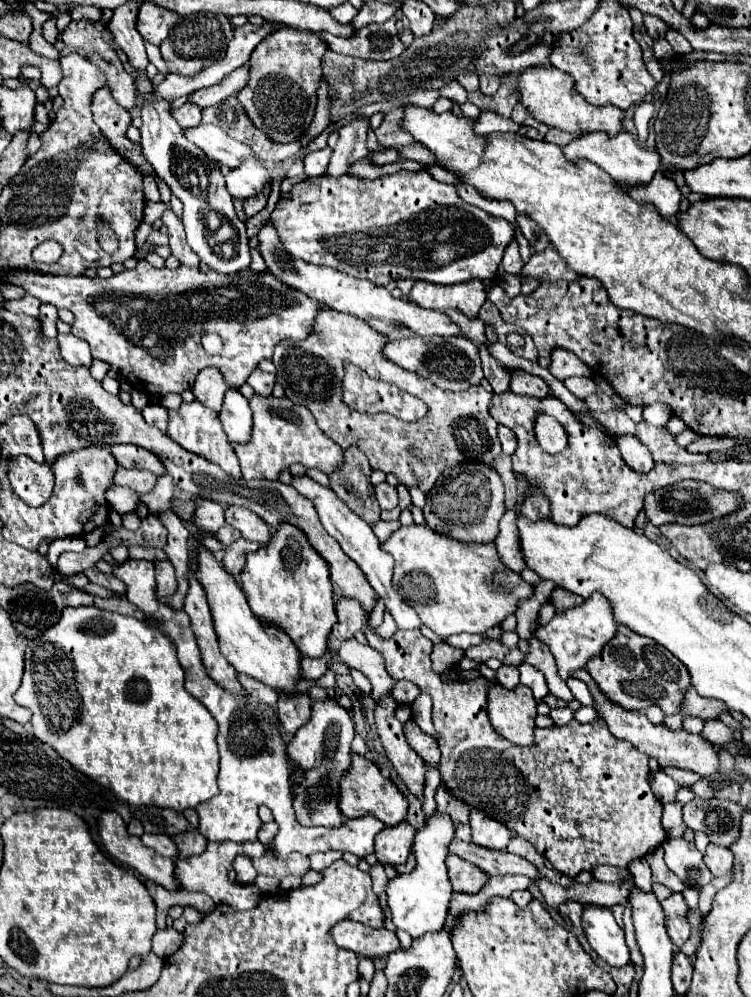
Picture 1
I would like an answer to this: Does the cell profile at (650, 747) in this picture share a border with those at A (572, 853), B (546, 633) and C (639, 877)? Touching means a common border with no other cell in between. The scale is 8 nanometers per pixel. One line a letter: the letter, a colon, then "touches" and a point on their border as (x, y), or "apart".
A: touches (624, 740)
B: touches (577, 669)
C: apart

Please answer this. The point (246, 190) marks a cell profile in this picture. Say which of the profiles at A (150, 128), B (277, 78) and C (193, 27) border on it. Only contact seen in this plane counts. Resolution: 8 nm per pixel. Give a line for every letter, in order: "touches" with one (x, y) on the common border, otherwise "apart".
A: touches (227, 188)
B: apart
C: apart

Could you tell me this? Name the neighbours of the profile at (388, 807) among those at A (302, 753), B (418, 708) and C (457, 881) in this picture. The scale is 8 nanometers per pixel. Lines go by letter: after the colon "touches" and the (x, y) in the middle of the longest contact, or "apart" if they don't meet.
A: touches (340, 787)
B: apart
C: apart

